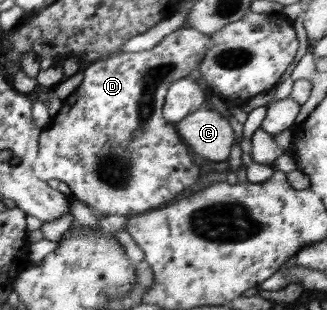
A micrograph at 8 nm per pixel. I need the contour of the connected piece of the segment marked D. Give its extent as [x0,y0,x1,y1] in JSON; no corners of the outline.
[31,28,209,217]

